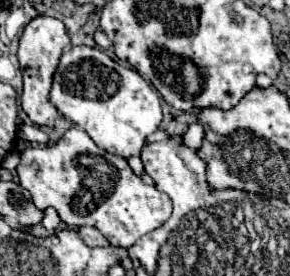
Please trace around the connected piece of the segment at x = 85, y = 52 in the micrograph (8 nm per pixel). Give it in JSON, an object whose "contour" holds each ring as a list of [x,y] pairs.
{"contour":[[[77,45],[77,47],[71,47],[67,53],[63,53],[61,63],[53,77],[51,101],[69,121],[79,125],[101,149],[125,159],[133,155],[139,157],[141,149],[147,145],[147,137],[155,133],[163,121],[157,89],[151,87],[131,65],[127,67],[127,63],[115,61],[105,51],[87,47],[87,45]]]}

